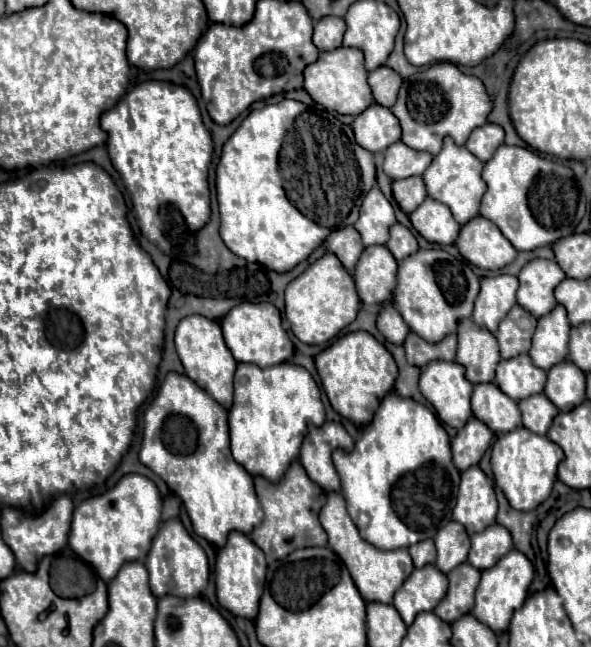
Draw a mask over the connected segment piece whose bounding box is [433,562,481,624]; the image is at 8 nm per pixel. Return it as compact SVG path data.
M467 562L457 566L447 574L449 578L449 590L447 596L437 604L433 610L443 622L453 624L457 618L471 612L475 602L475 588L481 578L481 572L469 566Z

